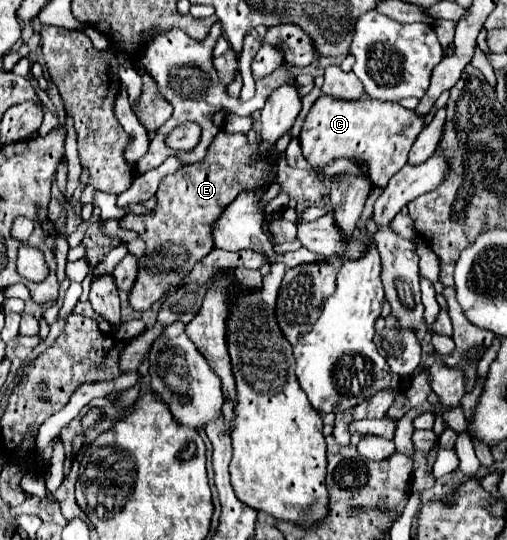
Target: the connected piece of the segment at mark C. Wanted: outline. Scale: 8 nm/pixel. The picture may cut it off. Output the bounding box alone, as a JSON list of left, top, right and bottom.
[299,95,425,187]

